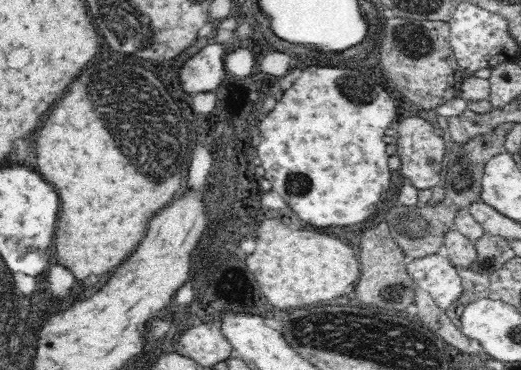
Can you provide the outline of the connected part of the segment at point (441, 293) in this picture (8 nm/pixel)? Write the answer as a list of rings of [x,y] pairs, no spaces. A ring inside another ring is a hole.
[[[445,253],[409,260],[407,274],[418,289],[427,291],[443,310],[461,300],[463,282]]]

